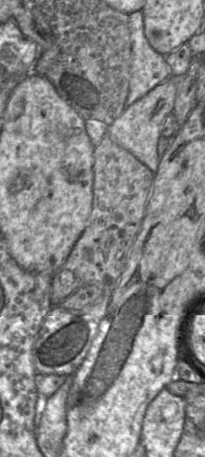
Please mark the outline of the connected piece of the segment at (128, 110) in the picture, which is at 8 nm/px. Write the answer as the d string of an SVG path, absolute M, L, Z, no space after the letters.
M171 75L132 105L126 106L122 114L108 126L107 134L111 139L132 153L154 174L159 164L157 146L161 137L162 124L165 117L173 112L177 85L181 78Z

